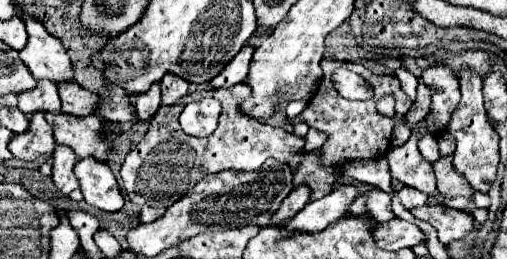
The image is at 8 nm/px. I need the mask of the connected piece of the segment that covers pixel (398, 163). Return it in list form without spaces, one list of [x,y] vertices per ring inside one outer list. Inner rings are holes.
[[[423,118],[411,132],[411,138],[397,148],[391,148],[387,152],[387,160],[389,160],[389,170],[391,176],[397,178],[399,182],[413,186],[425,194],[437,192],[435,188],[435,174],[433,174],[433,166],[421,156],[419,152],[419,140],[423,136],[431,134],[427,128],[427,118]]]

